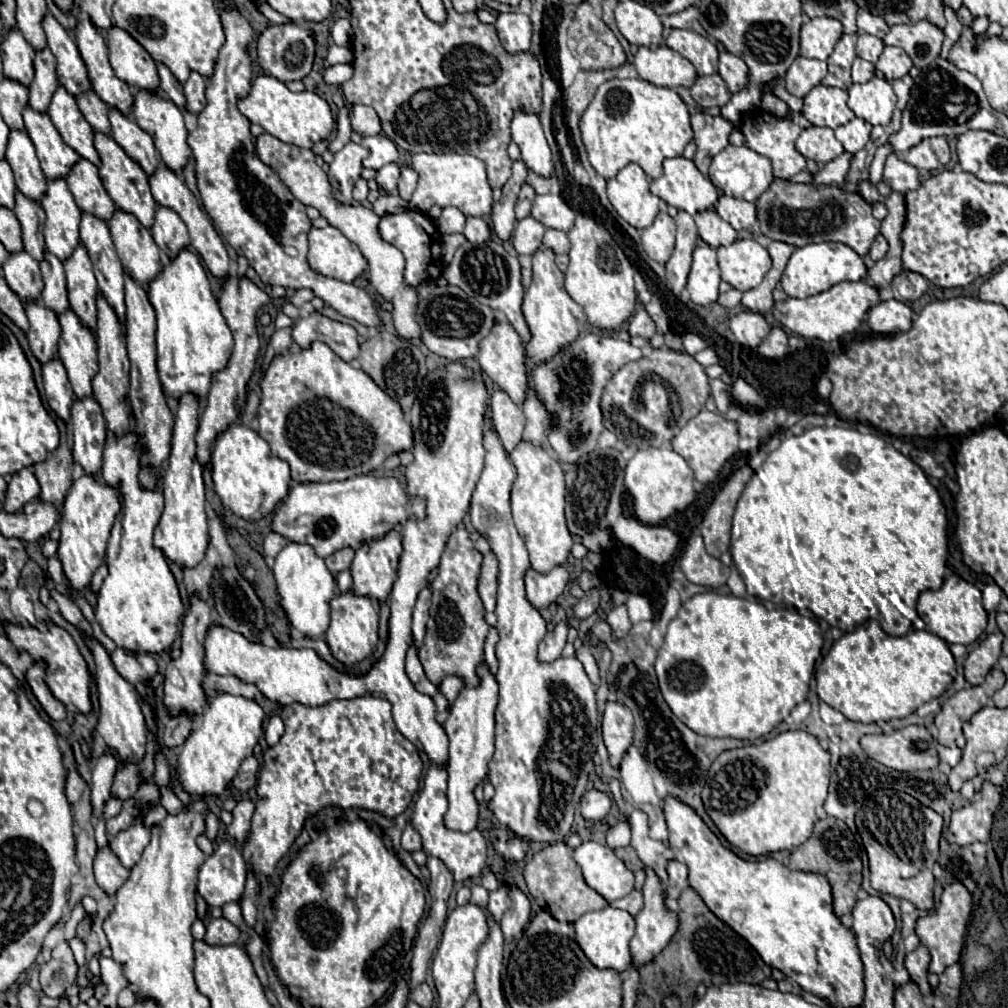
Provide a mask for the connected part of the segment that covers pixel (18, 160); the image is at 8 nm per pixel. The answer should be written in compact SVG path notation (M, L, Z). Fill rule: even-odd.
M11 130L5 160L13 168L17 188L27 198L39 202L39 196L43 196L45 174L39 166L39 160L35 156L35 148L33 148L31 138L27 136L25 130Z

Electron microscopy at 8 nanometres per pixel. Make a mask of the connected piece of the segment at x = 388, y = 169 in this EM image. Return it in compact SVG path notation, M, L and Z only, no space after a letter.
M385 164L381 170L377 170L377 184L381 190L385 192L395 192L397 188L397 182L399 182L399 176L401 176L401 168L399 164Z

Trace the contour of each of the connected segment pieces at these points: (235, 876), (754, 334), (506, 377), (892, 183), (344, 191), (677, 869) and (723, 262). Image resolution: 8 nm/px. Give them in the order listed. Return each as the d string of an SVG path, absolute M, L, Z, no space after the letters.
M225 840L199 868L197 892L209 908L215 908L233 900L241 900L243 888L245 858L233 842Z
M739 312L737 316L733 316L729 320L731 332L735 334L737 342L747 346L747 348L757 348L771 332L771 324L767 322L767 318L759 312Z
M499 320L495 328L491 330L491 336L483 340L483 344L479 346L477 360L481 364L483 374L487 374L503 392L507 392L507 396L517 406L523 406L529 394L529 374L527 374L529 370L527 370L527 360L525 360L525 348L521 346L519 334L505 320Z
M891 154L887 158L885 170L883 170L883 182L899 194L907 194L909 190L915 190L921 184L917 168L903 162L903 158L897 154Z
M349 142L343 150L335 154L335 160L329 166L329 182L333 186L337 200L341 200L343 204L353 202L351 190L353 190L353 184L361 178L361 170L363 170L361 162L367 154L369 152L363 146Z
M671 860L669 866L667 866L667 874L669 874L669 882L667 882L667 906L671 910L675 910L679 894L689 886L687 866L677 862L677 860Z
M751 238L735 240L731 246L717 248L721 280L747 292L757 288L771 270L769 252Z

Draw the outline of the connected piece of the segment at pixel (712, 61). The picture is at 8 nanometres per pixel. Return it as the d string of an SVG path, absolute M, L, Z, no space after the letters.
M671 30L665 44L685 56L695 66L699 76L709 76L717 72L719 50L713 40L693 30Z

